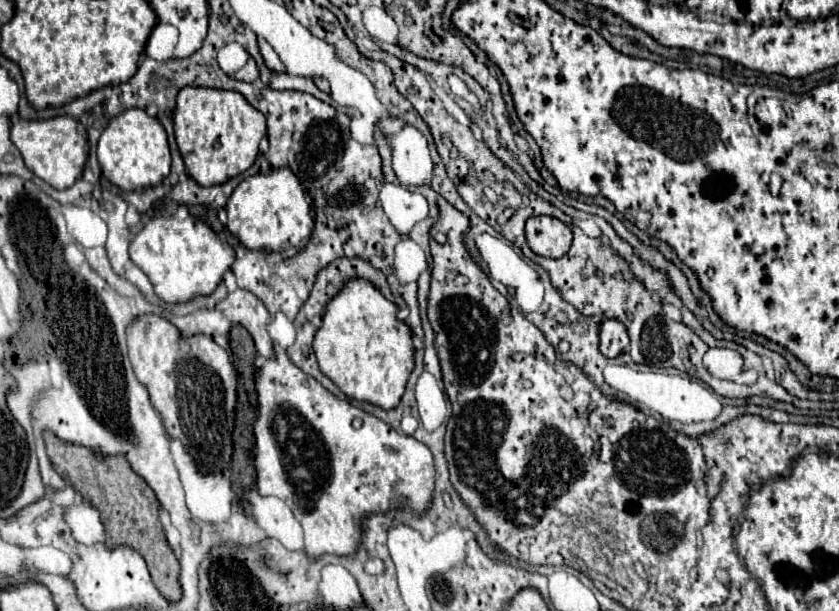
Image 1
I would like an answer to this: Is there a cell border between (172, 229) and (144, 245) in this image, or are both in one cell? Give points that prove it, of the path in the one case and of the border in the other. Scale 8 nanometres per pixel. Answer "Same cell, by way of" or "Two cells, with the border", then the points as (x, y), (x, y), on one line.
Same cell, by way of (161, 260), (143, 250)

